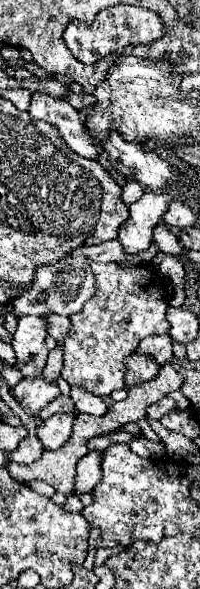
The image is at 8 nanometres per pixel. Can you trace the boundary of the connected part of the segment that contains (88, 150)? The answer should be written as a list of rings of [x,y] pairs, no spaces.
[[[33,93],[29,115],[55,125],[61,137],[67,141],[67,145],[81,157],[87,157],[87,159],[99,157],[95,141],[89,135],[85,123],[81,121],[79,111],[71,107],[67,101],[53,99],[45,93]]]

